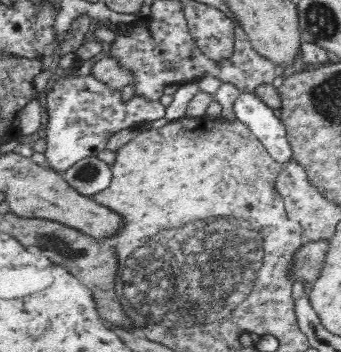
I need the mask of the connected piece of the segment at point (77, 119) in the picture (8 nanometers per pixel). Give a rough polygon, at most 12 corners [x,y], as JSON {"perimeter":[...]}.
{"perimeter":[[88,75],[44,93],[48,167],[64,173],[164,105]]}

